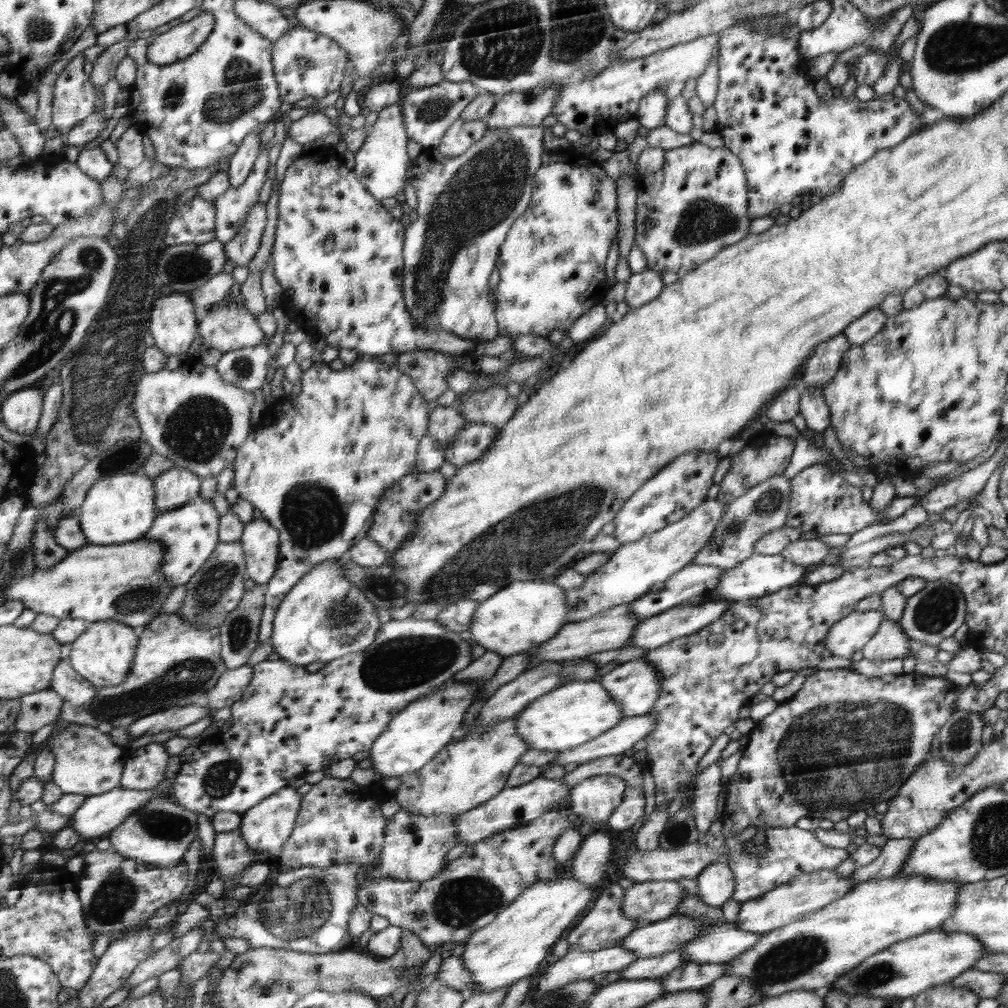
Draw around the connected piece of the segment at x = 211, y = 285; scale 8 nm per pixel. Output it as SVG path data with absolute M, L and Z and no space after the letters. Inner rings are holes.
M218 273L207 280L202 286L189 292L195 315L200 319L206 314L207 308L229 296L229 290L236 284L230 273Z

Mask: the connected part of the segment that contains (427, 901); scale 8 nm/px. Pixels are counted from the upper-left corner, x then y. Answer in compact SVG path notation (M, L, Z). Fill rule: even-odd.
M548 810L528 824L503 830L476 844L467 845L460 857L430 881L371 878L359 886L357 896L360 905L370 913L386 918L391 925L412 932L430 948L442 946L447 942L464 944L472 934L493 922L497 913L507 909L530 886L557 877L561 866L552 854L552 847L564 834L564 828L568 828L568 824L564 824L562 812Z

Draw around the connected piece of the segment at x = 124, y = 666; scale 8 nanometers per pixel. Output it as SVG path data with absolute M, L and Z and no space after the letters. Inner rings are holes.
M103 620L90 623L88 628L71 642L68 660L71 667L96 688L112 688L125 681L134 666L136 649L139 646L139 631L126 623Z

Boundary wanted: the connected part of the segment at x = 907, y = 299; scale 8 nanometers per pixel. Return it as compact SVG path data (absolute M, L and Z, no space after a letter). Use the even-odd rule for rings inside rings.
M946 267L941 268L938 272L923 278L914 286L911 286L906 292L903 292L901 304L903 310L910 310L924 301L945 296L946 290L950 285L944 278L946 271Z

